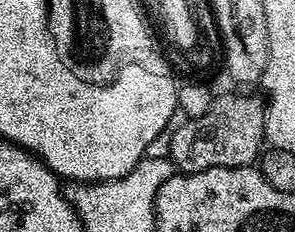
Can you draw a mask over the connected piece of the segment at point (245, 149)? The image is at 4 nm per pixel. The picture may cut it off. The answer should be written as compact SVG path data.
M223 95L220 97L212 98L211 101L211 108L204 113L203 116L201 116L200 119L187 119L183 121L183 125L179 128L176 126L172 130L172 137L171 137L171 143L169 145L169 157L176 166L176 168L182 173L187 174L189 172L193 173L201 173L205 169L213 169L214 167L250 167L252 164L258 160L261 152L264 150L265 147L265 117L267 116L267 109L264 103L264 100L262 98L259 99L255 95Z

